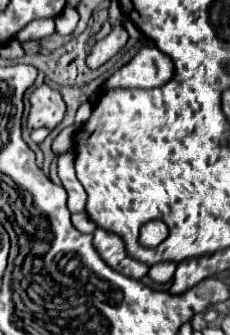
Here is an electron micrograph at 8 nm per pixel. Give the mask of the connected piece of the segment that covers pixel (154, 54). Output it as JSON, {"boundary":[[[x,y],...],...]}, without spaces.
{"boundary":[[[143,46],[123,68],[119,68],[105,82],[105,90],[113,88],[155,88],[169,82],[173,76],[173,62],[157,48]]]}

